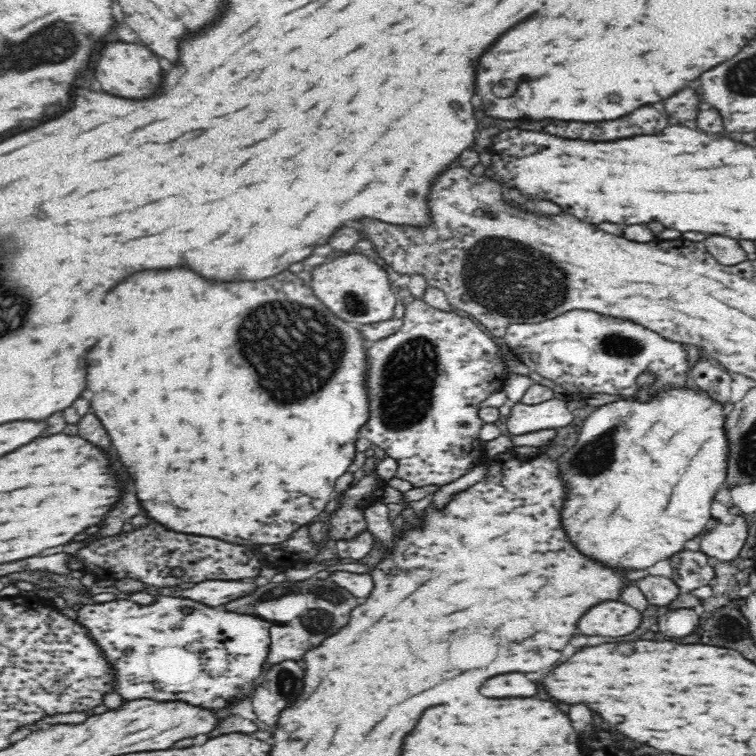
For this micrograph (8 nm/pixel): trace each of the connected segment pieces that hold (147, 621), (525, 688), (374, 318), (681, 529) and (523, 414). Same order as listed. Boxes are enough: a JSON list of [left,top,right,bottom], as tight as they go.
[[77,594,272,714],[480,674,536,698],[312,254,396,325],[557,386,730,570],[507,396,573,436]]

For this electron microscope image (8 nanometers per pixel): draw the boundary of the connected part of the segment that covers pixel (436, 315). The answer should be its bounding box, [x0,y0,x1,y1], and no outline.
[359,298,509,487]

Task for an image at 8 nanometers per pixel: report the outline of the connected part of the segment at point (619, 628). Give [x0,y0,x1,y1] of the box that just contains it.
[578,600,642,636]

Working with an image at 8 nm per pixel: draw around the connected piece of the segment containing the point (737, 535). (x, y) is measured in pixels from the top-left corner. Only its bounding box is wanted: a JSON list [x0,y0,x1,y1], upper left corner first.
[699,514,748,562]

